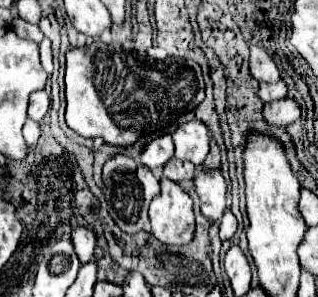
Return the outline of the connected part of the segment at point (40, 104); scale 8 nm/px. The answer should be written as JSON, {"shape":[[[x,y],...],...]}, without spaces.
{"shape":[[[36,91],[30,95],[30,107],[28,107],[28,117],[34,121],[42,121],[44,115],[50,109],[50,97],[46,91]]]}

